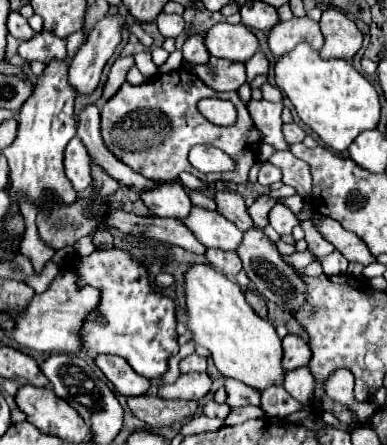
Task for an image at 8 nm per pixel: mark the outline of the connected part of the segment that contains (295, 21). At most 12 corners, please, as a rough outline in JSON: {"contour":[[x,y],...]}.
{"contour":[[308,16],[278,22],[268,32],[274,56],[300,42],[324,44],[318,22]]}

